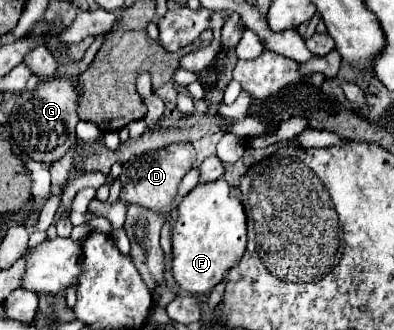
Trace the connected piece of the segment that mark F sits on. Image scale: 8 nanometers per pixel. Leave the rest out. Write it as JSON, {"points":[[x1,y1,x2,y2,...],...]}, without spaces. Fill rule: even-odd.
{"points":[[224,181,196,185,178,205,178,219,172,229,172,275,184,293,210,293,246,249,246,213,242,201]]}

